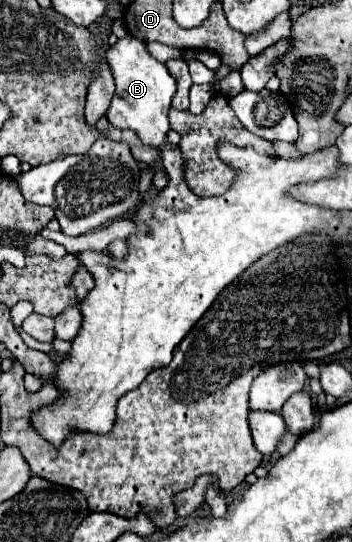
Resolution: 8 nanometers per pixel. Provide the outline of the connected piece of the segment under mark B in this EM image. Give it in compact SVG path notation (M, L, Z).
M132 35L118 39L118 43L106 51L106 59L116 83L116 93L112 97L112 105L106 113L106 119L116 129L132 129L144 145L160 147L166 141L166 133L170 129L168 109L176 93L176 81L168 73L166 65L156 61L146 51L144 43Z

